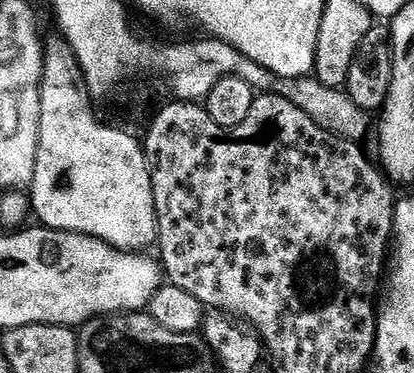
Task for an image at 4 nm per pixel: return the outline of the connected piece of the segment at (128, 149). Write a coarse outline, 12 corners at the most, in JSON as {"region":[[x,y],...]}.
{"region":[[66,38],[43,48],[36,222],[157,238],[142,144],[97,120]]}

